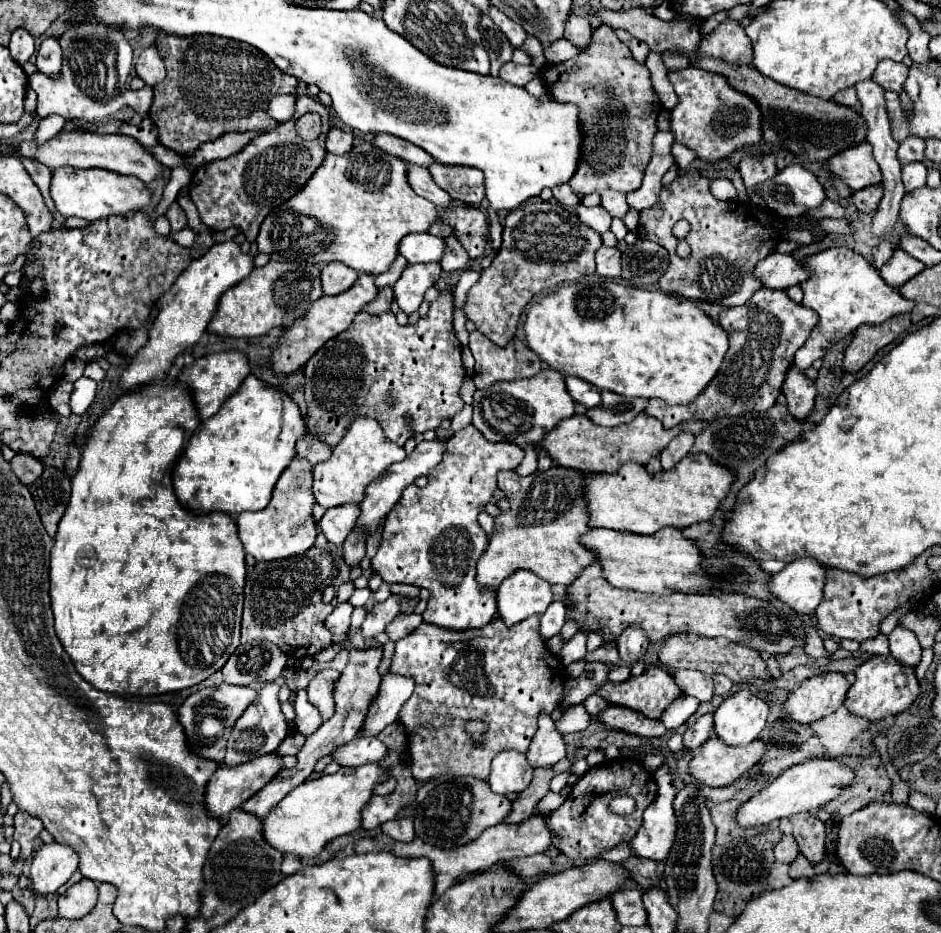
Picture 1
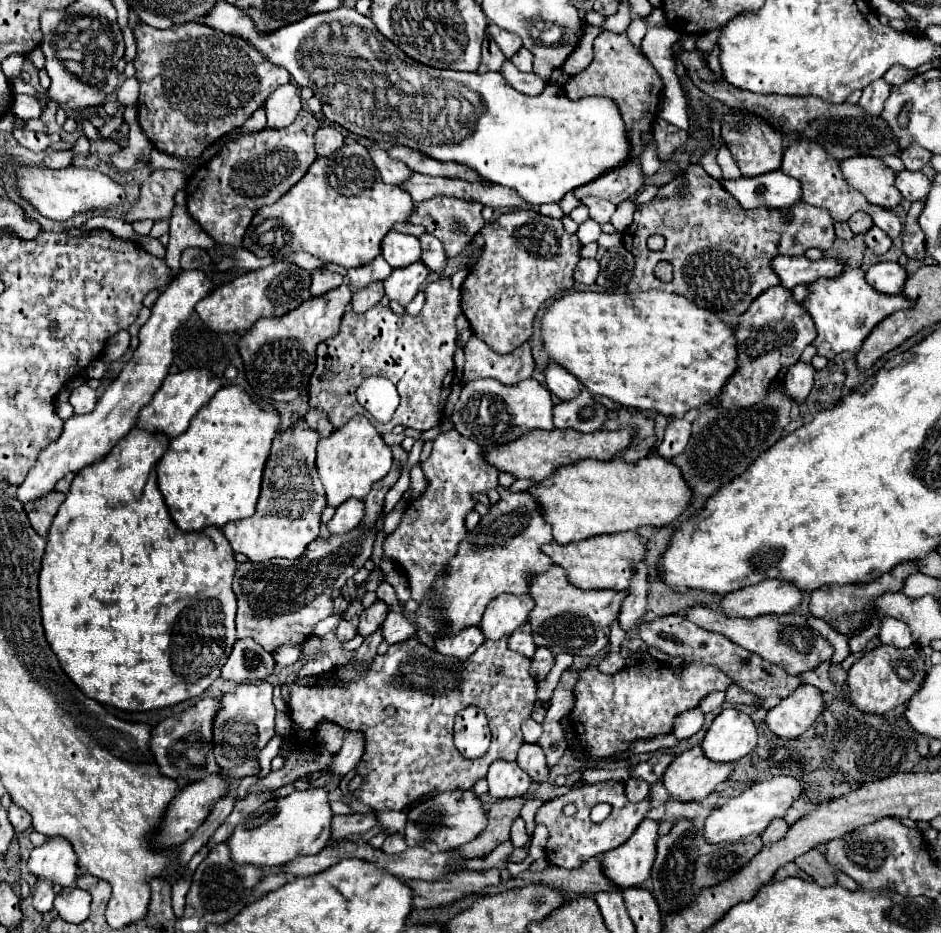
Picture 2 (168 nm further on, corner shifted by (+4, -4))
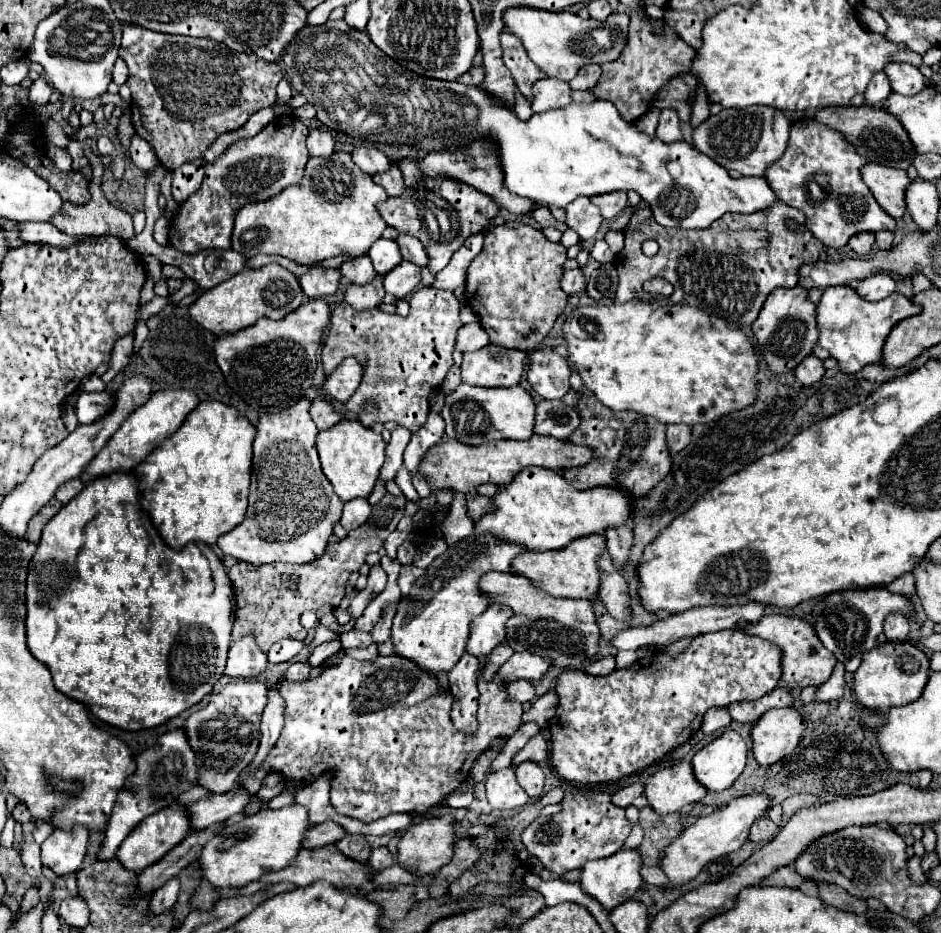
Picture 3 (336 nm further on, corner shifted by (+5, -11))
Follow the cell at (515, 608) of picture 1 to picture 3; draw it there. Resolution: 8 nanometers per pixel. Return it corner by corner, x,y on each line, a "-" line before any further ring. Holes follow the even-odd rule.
489,605
479,617
471,621
465,651
473,653
477,659
487,657
505,639
505,623
511,615
511,609
505,605

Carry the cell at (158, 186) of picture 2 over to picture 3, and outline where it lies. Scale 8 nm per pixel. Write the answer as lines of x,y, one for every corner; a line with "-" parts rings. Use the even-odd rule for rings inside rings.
93,153
89,155
89,161
91,161
91,169
93,169
93,179
91,179
91,201
85,203
85,205
73,205
73,203
65,203
61,207
61,213
57,213
57,217
53,217
53,223
61,233
67,233
71,237
91,237
91,235
117,235
121,237
123,241
129,241
131,237
135,236
133,231
133,219
129,213
113,207
103,191
101,191
101,175
103,175
103,167
101,167
101,159
95,157

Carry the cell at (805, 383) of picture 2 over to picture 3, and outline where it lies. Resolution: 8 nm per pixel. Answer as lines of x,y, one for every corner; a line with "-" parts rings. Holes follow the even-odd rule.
809,355
805,357
805,361
801,361
801,365
797,365
795,375
803,385
813,385
815,381
821,381
821,377
825,375
823,361
815,355

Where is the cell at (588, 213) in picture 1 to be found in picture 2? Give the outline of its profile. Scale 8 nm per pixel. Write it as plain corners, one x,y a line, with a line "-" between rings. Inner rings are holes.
588,218
586,222
580,224
576,236
580,238
582,244
590,244
590,242
596,242
598,236
602,234
602,226
598,226
598,222
594,222
592,218

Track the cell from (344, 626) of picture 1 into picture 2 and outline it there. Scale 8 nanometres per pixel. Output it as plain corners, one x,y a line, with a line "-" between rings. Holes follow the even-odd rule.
342,620
338,626
336,626
336,638
338,640
342,640
342,642
348,642
348,640
352,640
354,636
356,636
356,628
350,624
350,622
346,622
346,620

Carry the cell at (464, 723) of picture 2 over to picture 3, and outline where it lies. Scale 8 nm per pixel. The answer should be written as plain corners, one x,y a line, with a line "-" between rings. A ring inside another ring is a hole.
463,653
459,663
449,671
449,687
453,695
451,721
465,733
473,733
477,729
477,669
477,657

